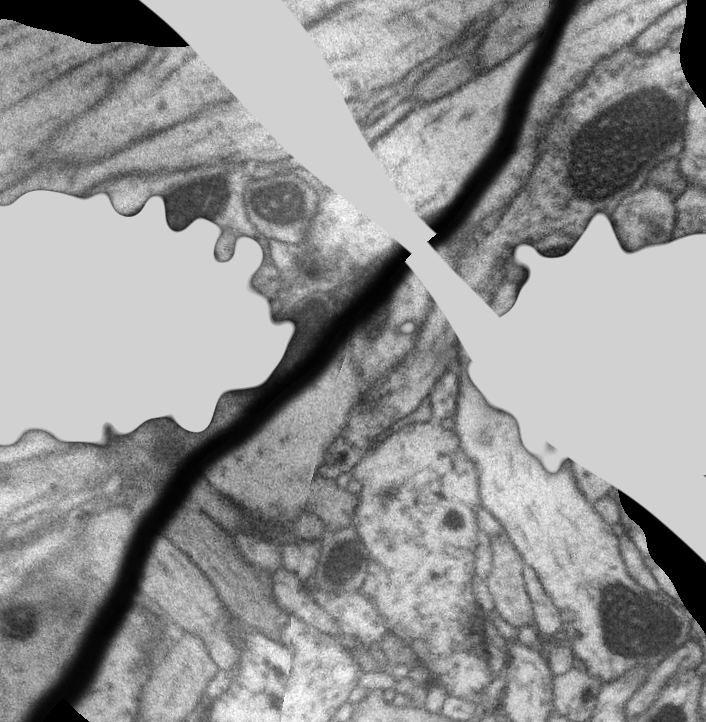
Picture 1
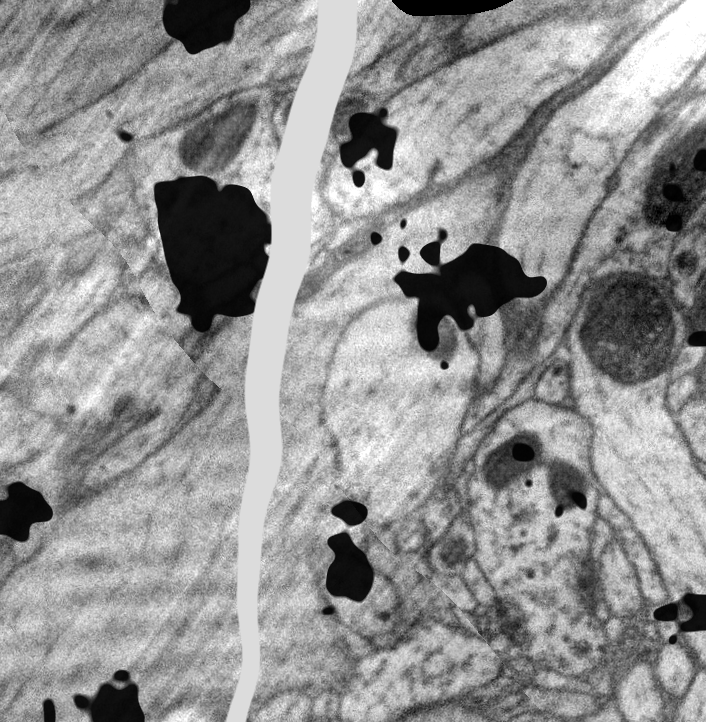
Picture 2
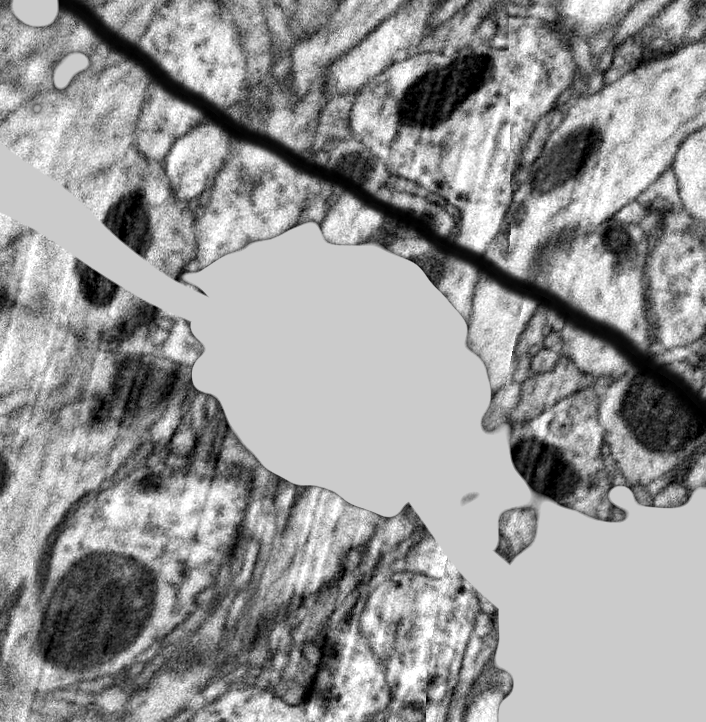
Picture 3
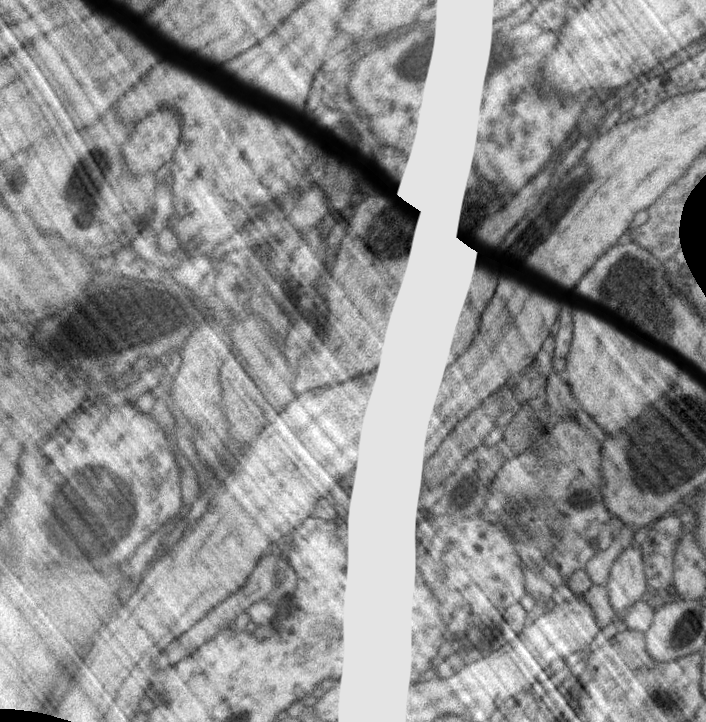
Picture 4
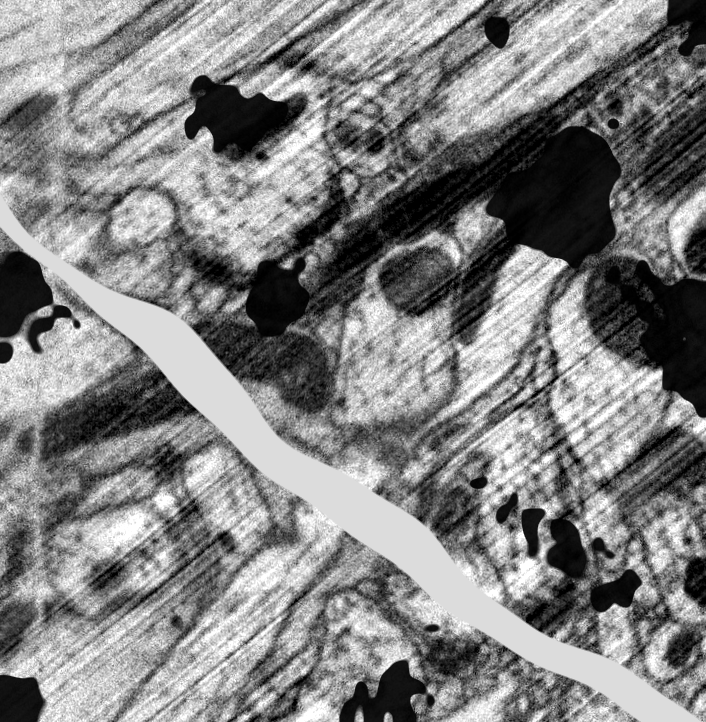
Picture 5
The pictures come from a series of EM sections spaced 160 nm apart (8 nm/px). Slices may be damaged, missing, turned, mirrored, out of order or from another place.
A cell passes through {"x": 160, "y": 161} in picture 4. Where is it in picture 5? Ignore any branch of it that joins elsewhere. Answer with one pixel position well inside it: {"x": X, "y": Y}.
{"x": 146, "y": 217}

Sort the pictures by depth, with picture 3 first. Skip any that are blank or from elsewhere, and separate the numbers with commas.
3, 4, 5, 1, 2

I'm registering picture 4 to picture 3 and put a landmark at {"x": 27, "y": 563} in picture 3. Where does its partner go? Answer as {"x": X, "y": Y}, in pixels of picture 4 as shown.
{"x": 23, "y": 465}

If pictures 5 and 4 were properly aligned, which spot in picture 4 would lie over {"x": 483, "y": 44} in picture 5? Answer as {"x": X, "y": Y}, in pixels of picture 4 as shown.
{"x": 524, "y": 44}

